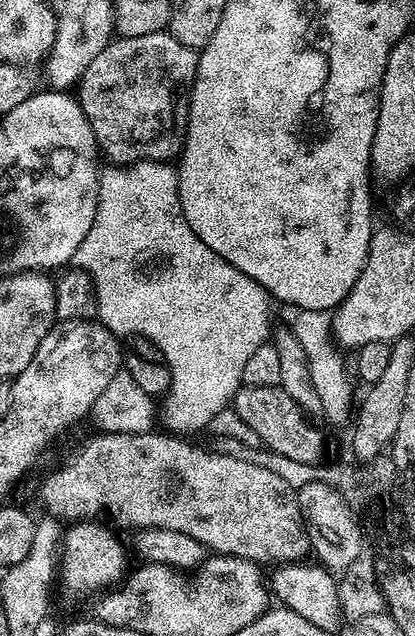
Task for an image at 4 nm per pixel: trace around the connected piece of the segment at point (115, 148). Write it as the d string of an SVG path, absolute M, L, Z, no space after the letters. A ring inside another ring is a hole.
M167 32L160 34L148 34L147 36L137 36L135 38L118 37L116 40L110 41L109 45L103 48L103 52L99 52L99 56L95 56L95 60L91 60L91 64L87 64L87 72L83 72L79 83L79 101L81 110L87 116L87 120L91 124L93 134L97 138L97 144L102 155L109 157L108 161L113 164L128 164L131 162L164 162L173 160L181 153L181 147L185 141L185 123L189 117L189 91L193 89L193 77L197 74L198 51L187 48L183 44L179 44L179 40L175 40Z

